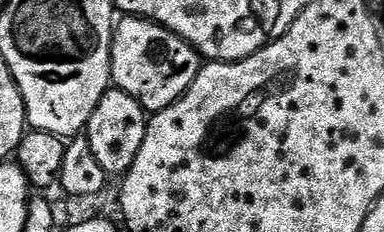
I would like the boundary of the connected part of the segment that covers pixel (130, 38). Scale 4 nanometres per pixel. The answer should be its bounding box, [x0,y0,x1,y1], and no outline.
[109,16,203,112]

